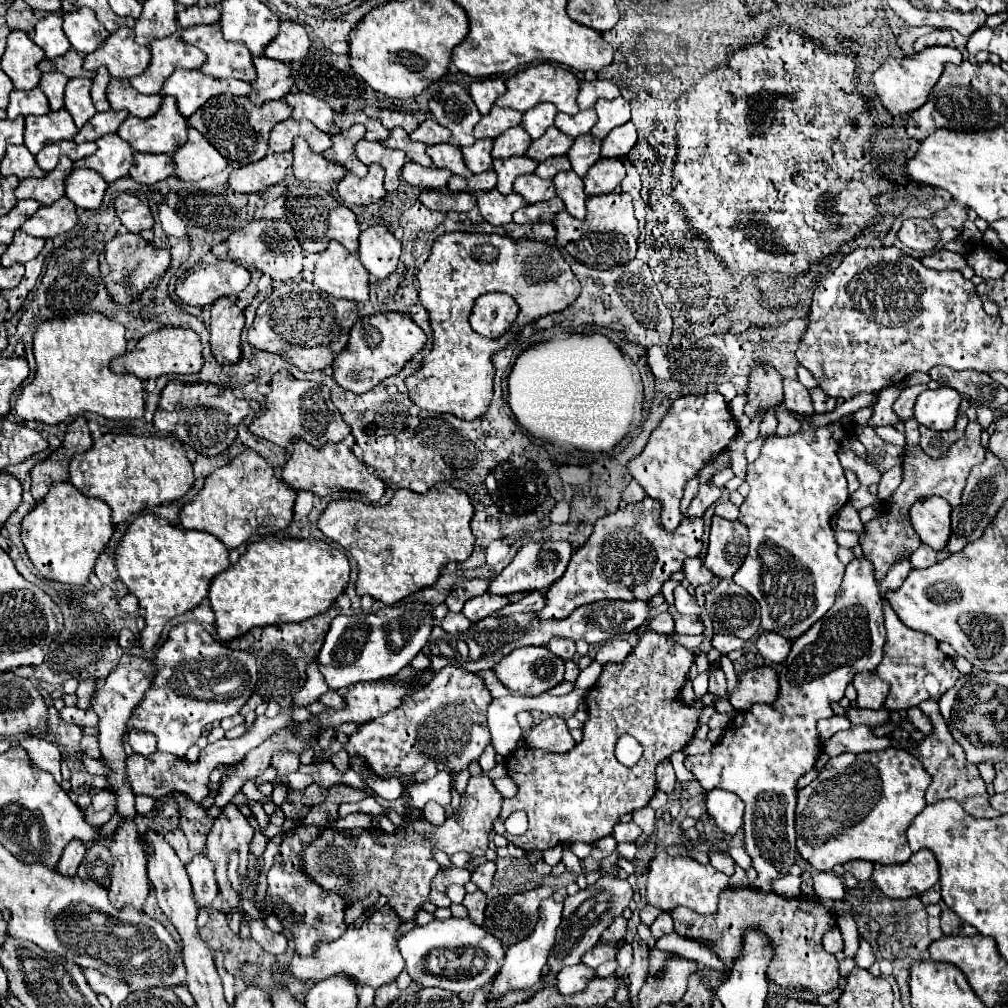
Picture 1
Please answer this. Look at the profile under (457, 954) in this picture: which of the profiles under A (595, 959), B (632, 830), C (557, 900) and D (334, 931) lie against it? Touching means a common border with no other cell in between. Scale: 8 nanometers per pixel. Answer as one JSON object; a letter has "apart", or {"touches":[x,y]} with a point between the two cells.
{"A":"apart","B":"apart","C":{"touches":[502,964]},"D":"apart"}

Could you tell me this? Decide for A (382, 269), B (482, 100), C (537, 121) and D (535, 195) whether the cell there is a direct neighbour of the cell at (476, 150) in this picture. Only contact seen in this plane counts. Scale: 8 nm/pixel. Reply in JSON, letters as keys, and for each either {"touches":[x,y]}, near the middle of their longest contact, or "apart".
{"A":"apart","B":"apart","C":"apart","D":"apart"}

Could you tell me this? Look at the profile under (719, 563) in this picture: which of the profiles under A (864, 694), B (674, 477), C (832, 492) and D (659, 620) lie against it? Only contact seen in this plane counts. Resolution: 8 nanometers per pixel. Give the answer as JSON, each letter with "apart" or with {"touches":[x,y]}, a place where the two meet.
{"A":"apart","B":"apart","C":{"touches":[747,545]},"D":"apart"}

